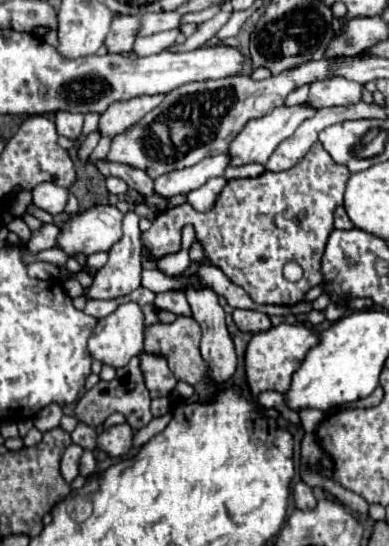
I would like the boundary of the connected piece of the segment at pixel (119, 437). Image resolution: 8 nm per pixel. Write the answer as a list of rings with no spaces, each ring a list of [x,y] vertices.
[[[127,424],[111,426],[99,434],[97,446],[111,458],[125,456],[133,446],[133,430]]]

